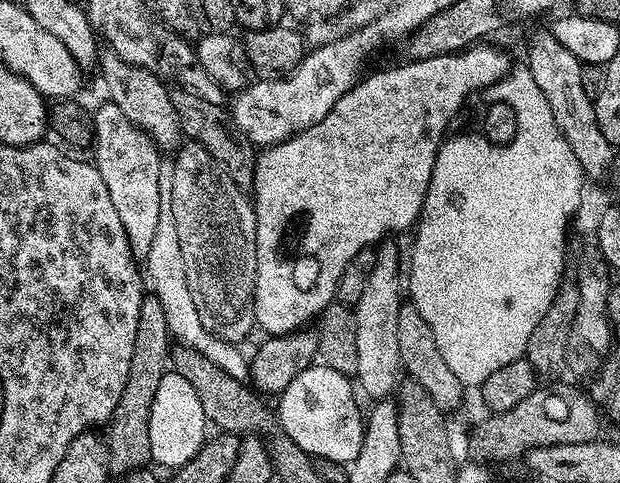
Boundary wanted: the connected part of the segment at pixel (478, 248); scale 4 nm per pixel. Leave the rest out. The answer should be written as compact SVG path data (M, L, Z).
M528 78L525 85L515 91L519 99L527 99L524 107L515 107L517 117L517 133L513 141L504 143L491 143L482 133L475 135L455 135L444 138L442 145L433 165L433 173L429 181L429 189L425 193L423 211L419 215L419 221L414 228L415 244L411 247L411 268L405 271L405 287L409 292L409 302L425 317L429 329L433 329L433 337L437 341L437 349L441 349L441 357L445 357L445 365L453 371L457 381L461 381L464 388L478 388L489 377L489 373L497 373L509 361L517 361L524 358L526 343L534 326L541 321L545 314L548 302L554 298L561 282L563 274L563 250L567 247L567 222L575 215L575 210L579 207L579 202L583 199L583 183L585 176L581 165L577 165L577 159L573 151L569 149L569 143L557 129L553 121L553 109L549 109L549 101L545 101L545 93L537 89L537 81Z

